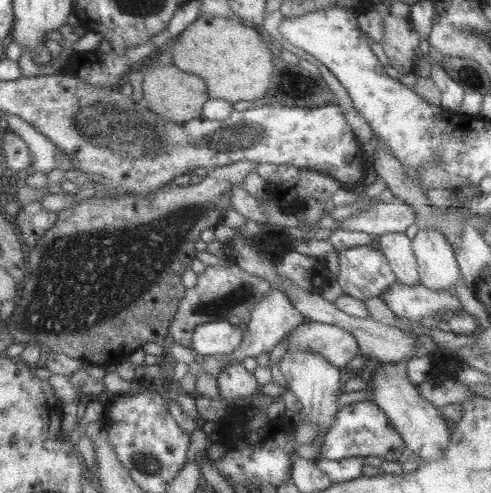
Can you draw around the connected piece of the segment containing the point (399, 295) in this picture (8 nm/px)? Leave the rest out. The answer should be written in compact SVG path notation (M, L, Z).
M393 282L379 298L396 317L407 320L421 320L423 316L444 313L443 317L447 317L453 312L463 311L457 296L450 294L448 289L436 292L419 283L405 286Z

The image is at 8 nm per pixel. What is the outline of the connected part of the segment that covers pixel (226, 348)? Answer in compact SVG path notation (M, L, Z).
M228 321L203 323L193 328L191 348L202 357L229 355L240 346L242 331Z

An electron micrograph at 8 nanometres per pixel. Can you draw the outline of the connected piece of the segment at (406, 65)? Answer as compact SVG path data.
M389 14L383 21L382 48L387 56L388 65L399 74L409 74L415 63L415 49L419 35L410 20L396 18Z

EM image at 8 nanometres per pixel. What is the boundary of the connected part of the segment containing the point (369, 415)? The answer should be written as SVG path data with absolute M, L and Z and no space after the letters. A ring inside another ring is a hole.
M356 401L339 408L335 421L327 431L318 436L319 454L329 460L353 456L377 456L385 461L395 461L404 452L405 445L397 431L387 425L385 413L373 402Z

